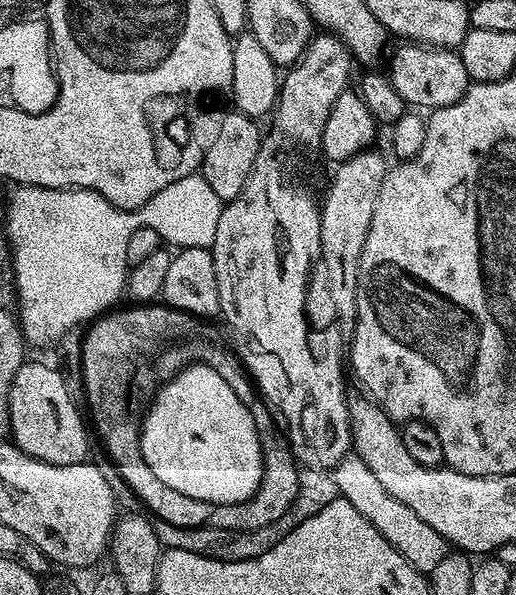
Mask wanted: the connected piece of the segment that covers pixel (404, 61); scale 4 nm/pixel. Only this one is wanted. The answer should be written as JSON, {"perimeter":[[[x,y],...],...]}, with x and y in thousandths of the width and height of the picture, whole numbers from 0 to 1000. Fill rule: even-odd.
{"perimeter":[[[797,69],[771,76],[779,77],[767,79],[756,97],[752,129],[767,155],[775,155],[797,180],[828,178],[828,187],[839,188],[868,175],[884,175],[915,143],[907,114],[899,114],[899,101],[886,82],[822,77]]]}

